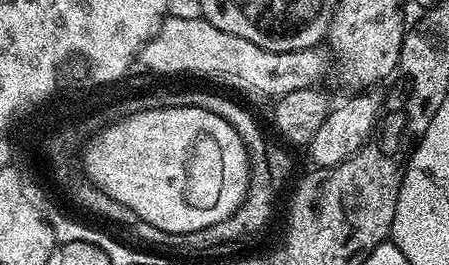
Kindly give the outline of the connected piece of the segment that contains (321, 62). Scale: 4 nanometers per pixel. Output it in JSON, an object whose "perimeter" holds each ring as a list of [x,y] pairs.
{"perimeter":[[[167,16],[146,42],[140,61],[154,73],[215,73],[230,85],[243,85],[269,99],[288,95],[288,91],[317,86],[326,68],[332,65],[331,54],[322,47],[277,53],[256,47],[256,43],[248,43],[248,39],[240,39],[240,35],[220,31],[220,27],[202,17],[176,19],[171,16]]]}

